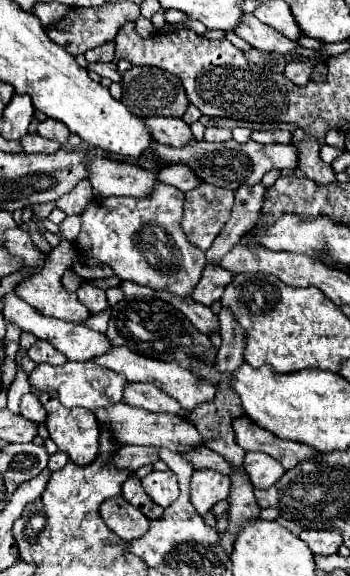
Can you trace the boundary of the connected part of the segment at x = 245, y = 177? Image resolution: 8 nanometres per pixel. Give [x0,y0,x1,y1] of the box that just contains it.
[152,139,298,191]

